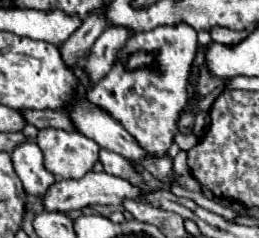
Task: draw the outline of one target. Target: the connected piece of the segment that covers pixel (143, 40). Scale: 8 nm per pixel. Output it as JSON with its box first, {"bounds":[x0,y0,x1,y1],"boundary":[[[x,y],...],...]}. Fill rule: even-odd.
{"bounds":[86,23,196,157],"boundary":[[[184,23],[178,27],[156,27],[154,31],[132,35],[118,51],[118,59],[110,73],[96,83],[86,97],[90,103],[98,105],[112,119],[116,119],[132,137],[136,137],[138,145],[146,149],[148,155],[164,157],[174,143],[178,133],[178,117],[188,103],[188,79],[196,47],[196,31]],[[138,51],[154,53],[154,65],[128,69],[128,57]]]}

